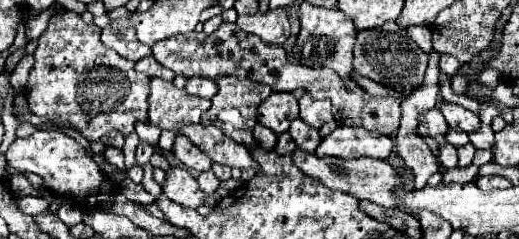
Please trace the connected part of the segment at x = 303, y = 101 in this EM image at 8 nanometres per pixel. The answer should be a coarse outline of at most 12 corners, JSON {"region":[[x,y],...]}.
{"region":[[299,99],[301,119],[319,129],[333,119],[329,99]]}

